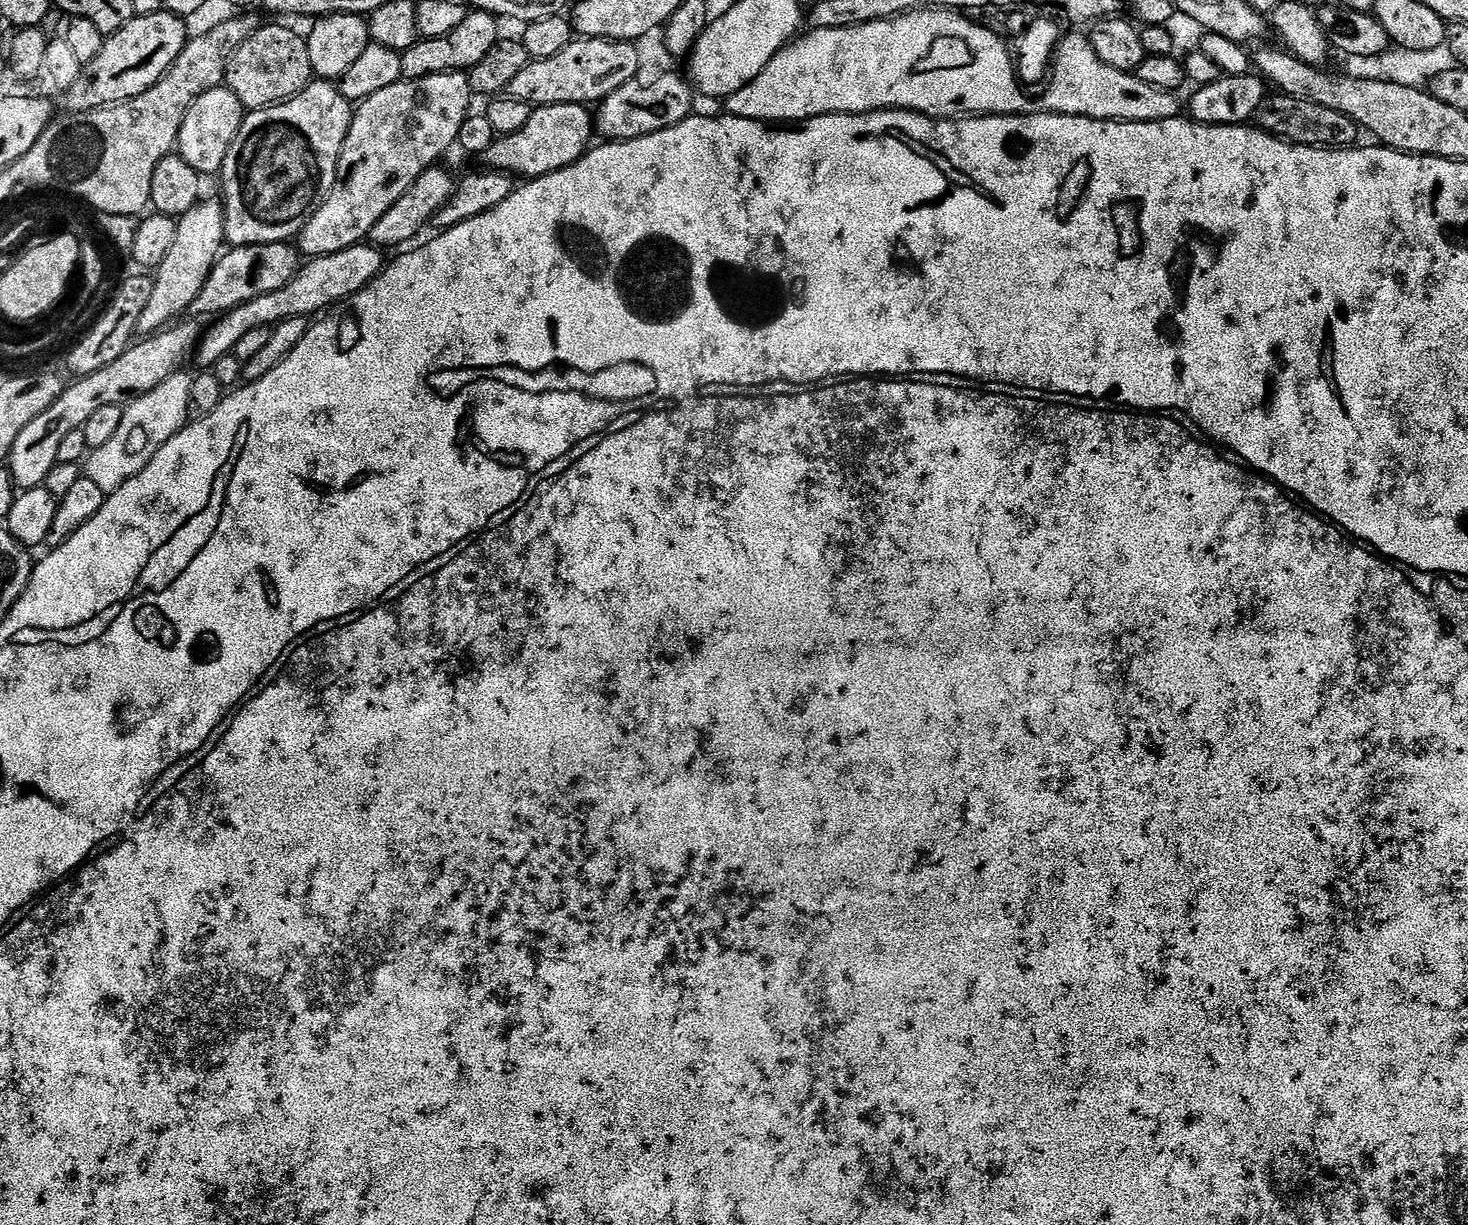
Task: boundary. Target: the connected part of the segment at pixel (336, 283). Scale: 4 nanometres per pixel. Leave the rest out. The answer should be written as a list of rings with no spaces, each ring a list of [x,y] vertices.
[[[361,242],[346,250],[338,250],[334,254],[311,257],[301,267],[300,273],[290,282],[286,282],[286,286],[282,286],[282,290],[274,294],[262,294],[262,298],[254,298],[254,302],[246,302],[233,312],[226,312],[219,317],[213,323],[216,325],[201,335],[194,349],[194,360],[196,356],[197,362],[202,366],[201,369],[211,369],[218,362],[218,358],[235,353],[238,338],[242,338],[246,330],[272,328],[281,320],[299,316],[312,318],[335,305],[343,304],[354,294],[358,294],[358,290],[362,290],[370,281],[376,279],[376,275],[386,266],[384,256],[385,253],[375,244]]]

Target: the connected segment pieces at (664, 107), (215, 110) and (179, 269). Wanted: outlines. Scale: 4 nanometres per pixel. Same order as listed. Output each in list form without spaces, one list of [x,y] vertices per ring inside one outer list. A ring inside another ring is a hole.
[[[664,72],[657,80],[649,84],[640,84],[639,79],[631,80],[626,86],[618,86],[614,94],[600,101],[598,111],[594,116],[594,128],[597,133],[604,135],[608,142],[617,140],[633,140],[646,134],[654,134],[658,130],[666,130],[678,122],[693,115],[692,96],[694,89],[683,75],[676,72]]]
[[[221,86],[202,94],[202,98],[198,98],[188,107],[186,118],[180,127],[179,156],[186,162],[190,162],[190,166],[194,166],[196,172],[219,173],[224,167],[224,159],[234,138],[240,132],[245,115],[245,108],[227,86]]]
[[[201,199],[185,216],[176,220],[176,233],[170,245],[170,254],[166,254],[159,268],[155,269],[150,299],[142,309],[142,318],[138,318],[136,331],[141,337],[147,338],[169,327],[187,313],[194,298],[198,298],[202,286],[206,286],[206,278],[220,259],[225,244],[224,210],[219,199]]]

